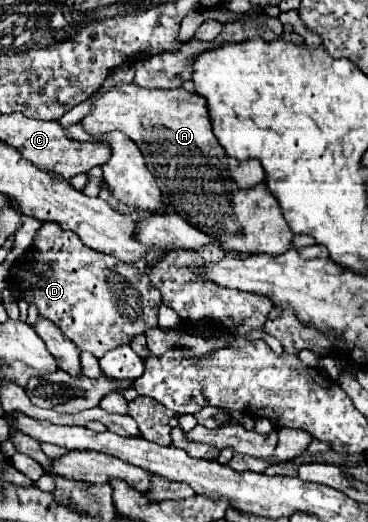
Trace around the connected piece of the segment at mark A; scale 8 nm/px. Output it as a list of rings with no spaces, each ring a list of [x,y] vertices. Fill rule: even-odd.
[[[123,82],[111,90],[95,90],[89,102],[93,110],[81,120],[85,132],[93,136],[103,136],[113,130],[127,134],[141,148],[169,206],[227,250],[263,250],[277,256],[283,250],[313,244],[313,238],[291,232],[277,198],[273,198],[263,184],[243,190],[229,180],[223,166],[225,154],[213,136],[203,96],[187,90],[157,90]]]

